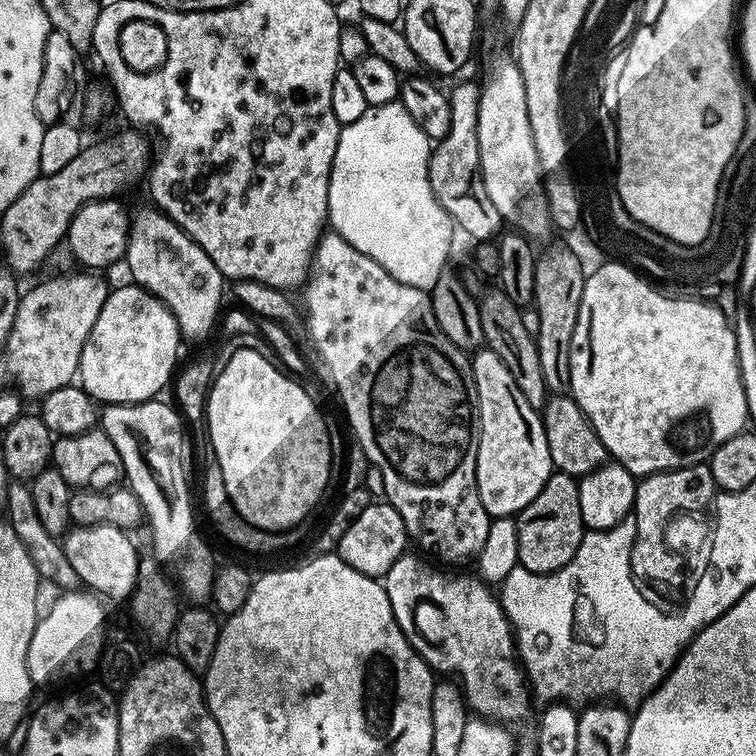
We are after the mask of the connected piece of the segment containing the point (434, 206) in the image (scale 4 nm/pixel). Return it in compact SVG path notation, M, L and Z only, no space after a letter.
M401 104L369 106L362 118L343 125L338 138L338 150L334 150L334 162L330 170L328 187L328 224L354 250L374 258L386 274L414 286L418 290L431 293L440 276L445 275L448 255L452 252L452 232L454 225L450 214L434 198L430 190L428 160L432 157L433 141L422 134L418 122L406 114Z

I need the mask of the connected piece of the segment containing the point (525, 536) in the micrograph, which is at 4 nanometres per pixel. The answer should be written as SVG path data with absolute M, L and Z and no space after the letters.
M553 471L552 477L542 486L538 498L530 502L515 517L518 526L519 567L546 574L562 570L574 558L578 542L582 542L586 531L582 520L582 511L578 500L578 480L564 472Z

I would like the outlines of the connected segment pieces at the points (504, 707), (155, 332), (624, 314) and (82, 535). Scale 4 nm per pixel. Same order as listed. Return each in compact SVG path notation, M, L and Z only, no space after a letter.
M415 555L400 556L398 562L394 562L394 566L390 566L390 570L382 577L384 589L390 598L390 606L394 610L394 618L402 634L406 634L410 646L427 662L433 673L452 674L448 672L456 668L457 674L460 675L458 684L463 689L464 699L477 717L503 722L508 726L526 719L534 696L530 691L524 665L517 659L516 634L506 618L497 593L485 584L479 575L467 576L466 573L460 572L464 570L445 570L429 562L423 555Z
M125 282L121 288L113 287L94 322L94 330L90 330L86 338L86 346L82 346L79 387L83 388L87 396L104 406L146 403L148 400L157 399L161 395L159 392L164 387L169 387L177 371L176 359L180 356L180 344L182 345L182 337L178 322L158 297L150 294L139 284L131 282Z
M606 262L587 273L584 278L582 302L578 306L578 326L574 326L574 342L570 342L570 395L578 402L586 418L594 426L598 438L606 446L609 457L622 465L630 474L643 478L655 472L665 472L671 468L685 468L691 464L702 464L712 459L714 450L722 446L739 432L745 431L749 423L746 406L746 390L742 390L742 378L738 370L738 354L736 353L736 334L728 330L718 312L705 308L700 303L679 303L676 298L665 294L659 287L653 291L644 287L635 276L624 268L611 267Z
M77 524L64 533L64 553L85 589L112 600L129 599L138 571L138 555L135 542L128 536L131 535L125 529L109 524Z

